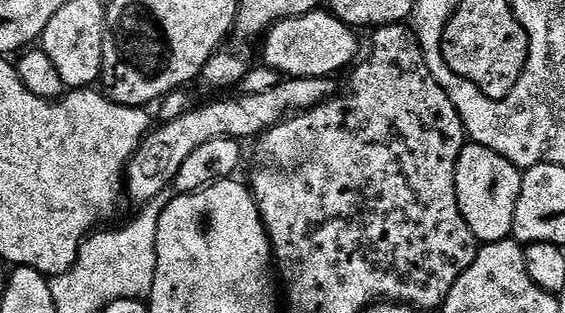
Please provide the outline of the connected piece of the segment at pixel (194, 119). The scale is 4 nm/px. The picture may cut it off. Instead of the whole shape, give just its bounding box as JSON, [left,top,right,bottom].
[127,78,334,204]

